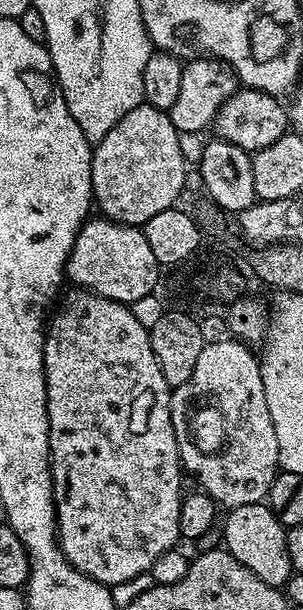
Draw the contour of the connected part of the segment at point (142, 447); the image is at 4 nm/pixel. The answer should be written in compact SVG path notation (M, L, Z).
M72 289L72 292L64 299L64 304L56 311L56 316L51 316L50 322L46 327L44 337L44 376L46 377L46 401L48 402L48 444L50 445L50 453L52 454L52 500L56 506L56 533L60 540L60 548L66 557L66 561L70 561L70 565L74 565L74 569L81 571L86 577L90 577L94 581L104 583L109 589L116 587L119 583L130 581L139 575L147 575L153 569L152 566L171 549L175 543L181 542L180 530L178 529L178 513L180 512L180 500L182 498L182 490L180 491L180 473L182 474L182 466L180 461L178 441L175 440L174 427L171 424L170 401L172 391L168 386L166 377L162 377L162 369L158 365L158 357L154 357L154 349L150 345L149 330L139 324L137 317L128 305L107 299L101 295L95 295L93 291L85 291L83 289Z

